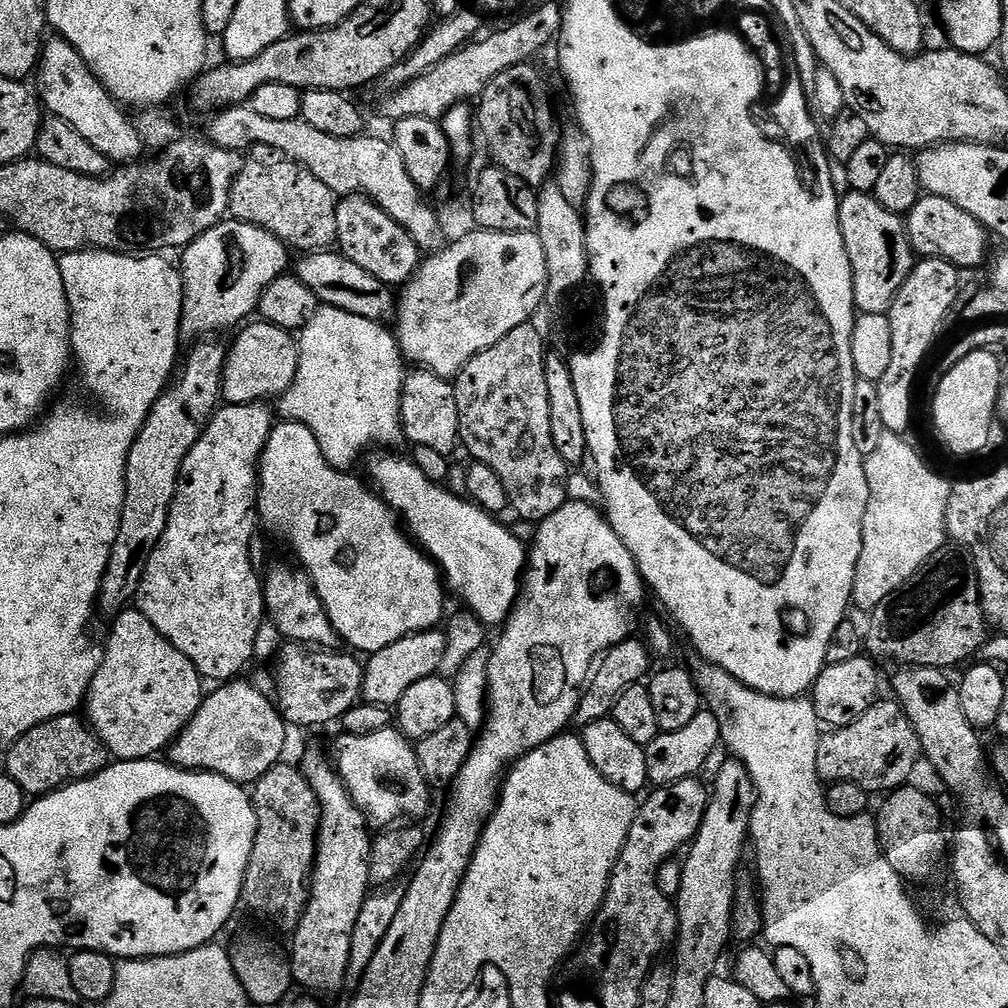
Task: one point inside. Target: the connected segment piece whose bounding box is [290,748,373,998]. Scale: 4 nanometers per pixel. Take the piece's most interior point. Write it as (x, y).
(341, 881)

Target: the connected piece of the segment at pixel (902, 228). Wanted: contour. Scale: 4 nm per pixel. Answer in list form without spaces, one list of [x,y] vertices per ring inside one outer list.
[[[851,190],[845,193],[840,196],[838,222],[842,230],[842,242],[846,242],[846,258],[850,258],[856,311],[885,314],[898,290],[902,290],[902,282],[906,282],[912,273],[914,253],[908,240],[908,230],[905,221],[890,214],[890,210],[882,207],[875,195]]]

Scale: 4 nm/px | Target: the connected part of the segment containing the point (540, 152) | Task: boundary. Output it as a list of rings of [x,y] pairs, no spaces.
[[[531,63],[514,66],[486,86],[478,97],[478,132],[484,135],[484,144],[495,167],[539,190],[549,183],[558,163],[561,125],[558,120],[556,124],[548,84],[543,74],[532,67]]]

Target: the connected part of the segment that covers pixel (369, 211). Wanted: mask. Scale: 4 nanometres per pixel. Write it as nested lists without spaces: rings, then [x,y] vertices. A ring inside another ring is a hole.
[[[346,196],[336,205],[336,217],[336,244],[350,262],[362,266],[362,270],[374,274],[378,282],[389,286],[403,286],[411,280],[422,263],[422,250],[414,238],[410,238],[410,234],[406,234],[406,230],[382,210],[382,206],[375,204],[369,196]]]

